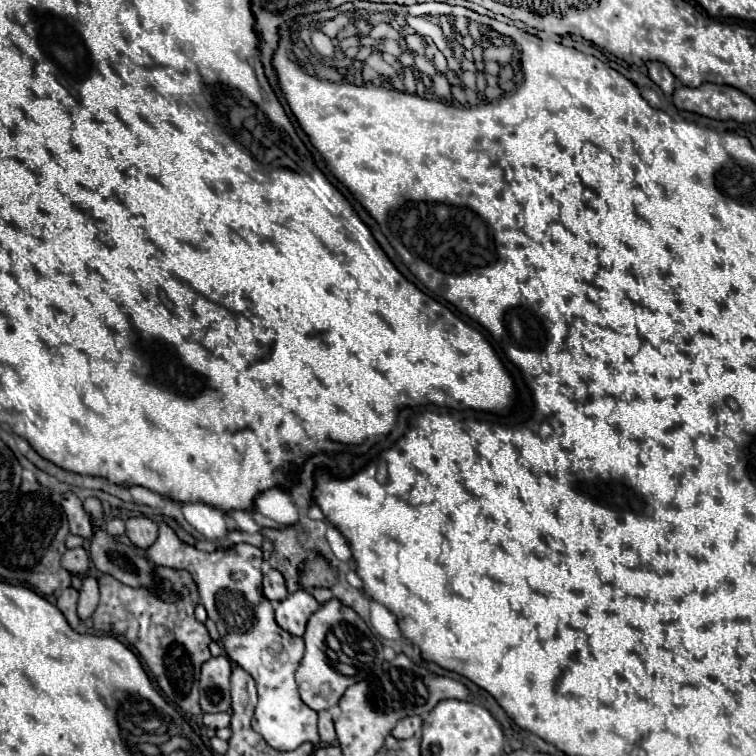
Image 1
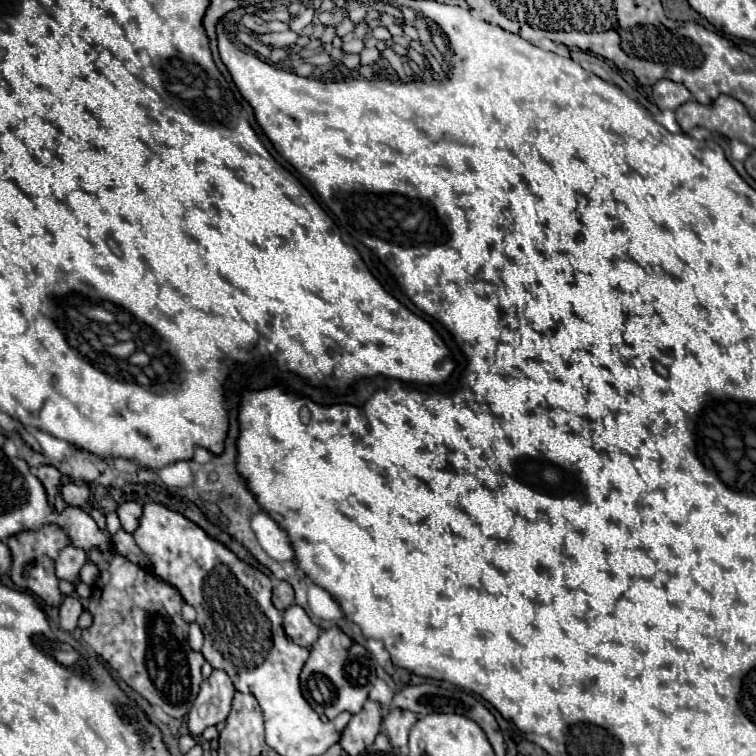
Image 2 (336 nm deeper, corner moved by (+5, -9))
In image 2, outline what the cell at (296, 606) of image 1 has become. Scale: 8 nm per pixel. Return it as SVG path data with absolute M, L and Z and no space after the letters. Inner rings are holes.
M291 605L285 611L285 621L283 621L283 629L285 633L293 639L293 643L301 645L301 647L311 647L317 637L319 637L319 627L311 621L311 617L305 613L303 607L299 605Z

